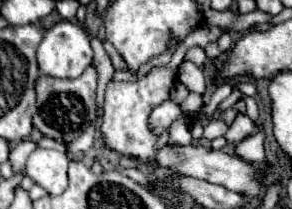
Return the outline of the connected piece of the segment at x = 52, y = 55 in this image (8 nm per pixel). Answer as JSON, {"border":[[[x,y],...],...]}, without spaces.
{"border":[[[59,21],[45,31],[36,57],[41,75],[59,79],[75,79],[93,65],[93,49],[89,39],[85,31],[71,21]]]}

